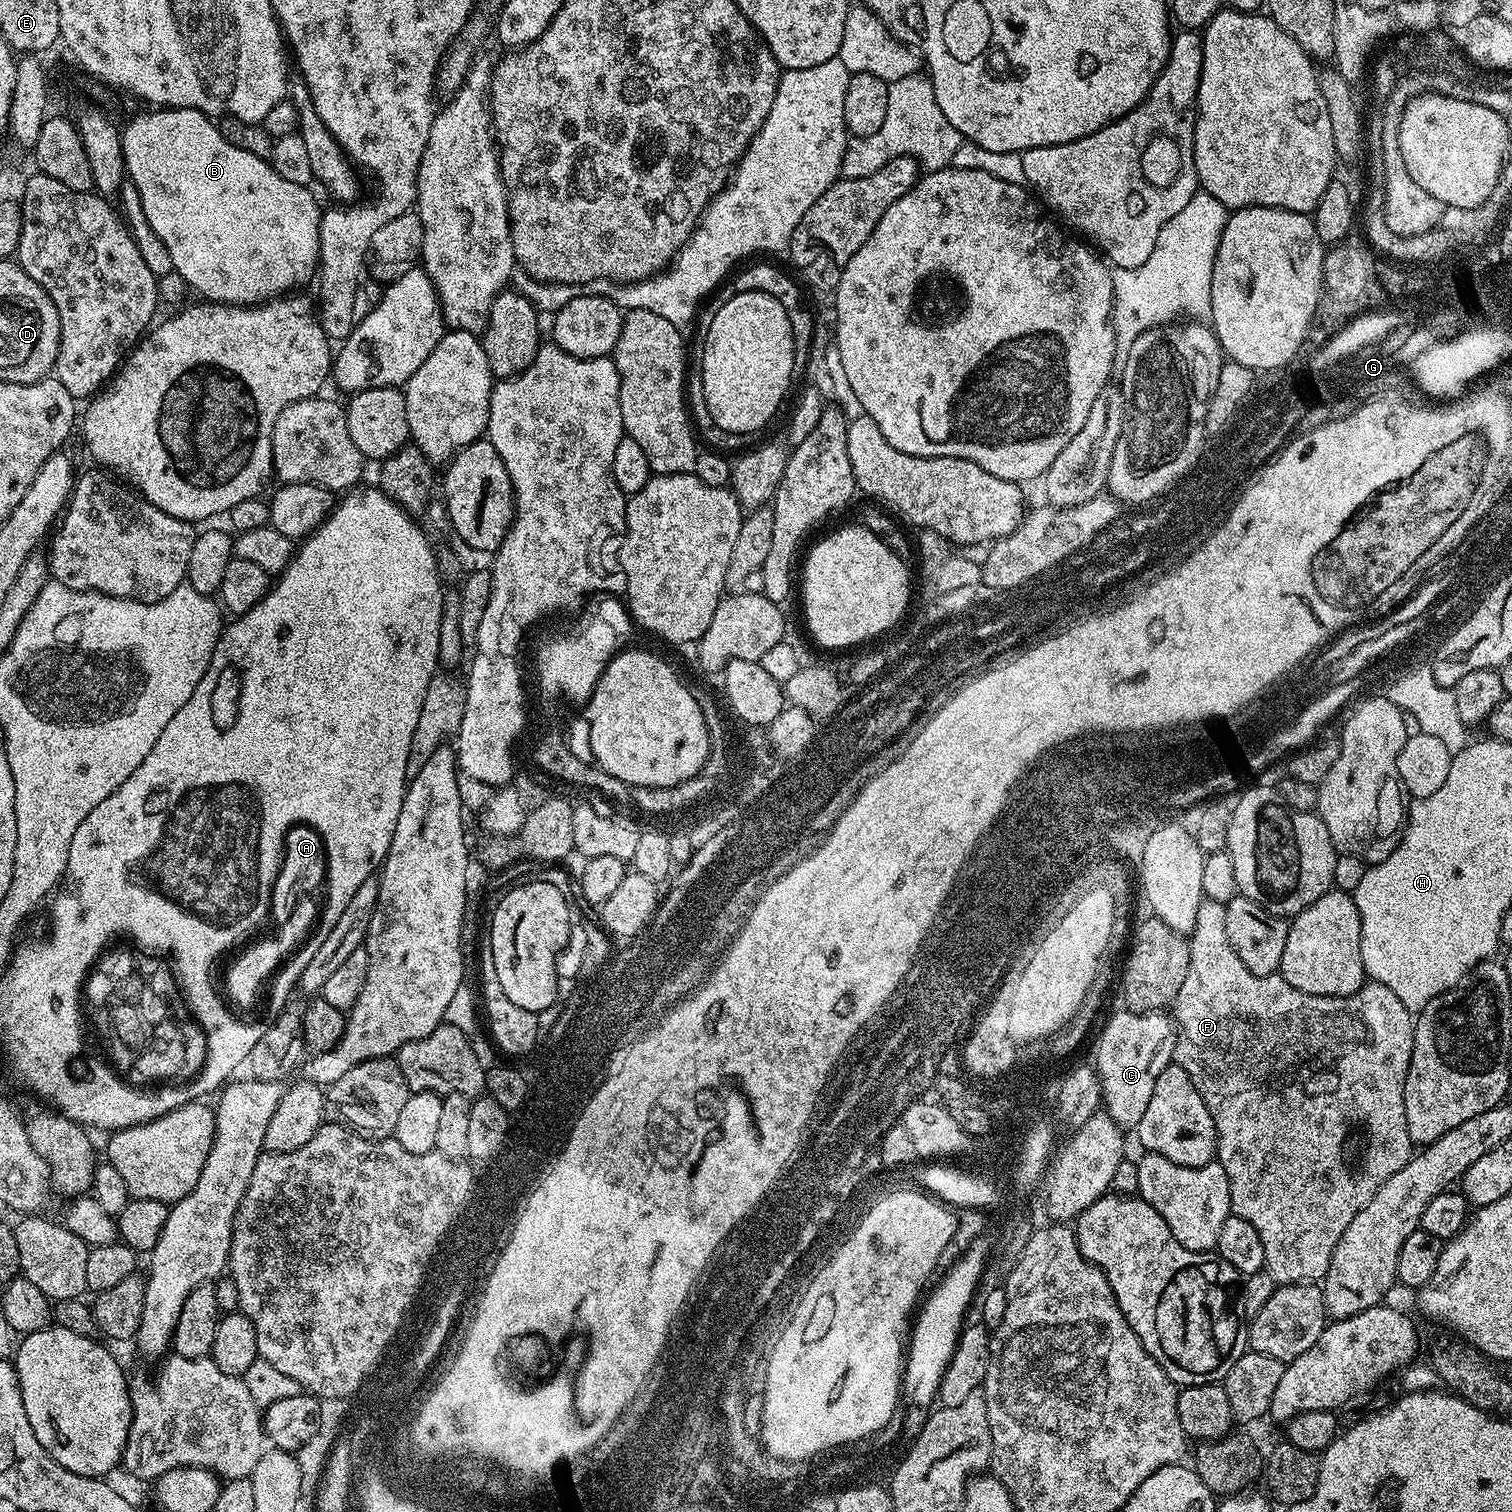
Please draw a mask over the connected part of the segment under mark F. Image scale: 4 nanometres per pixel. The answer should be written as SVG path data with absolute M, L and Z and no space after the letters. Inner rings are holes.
M1203 899L1198 906L1198 918L1194 918L1194 930L1190 933L1188 949L1190 950L1190 970L1186 970L1186 982L1182 982L1182 990L1178 990L1178 998L1170 1006L1170 1016L1176 1029L1176 1053L1174 1063L1182 1066L1186 1074L1190 1074L1190 1082L1202 1094L1202 1102L1206 1102L1206 1110L1210 1110L1210 1118L1214 1118L1216 1127L1215 1159L1226 1170L1226 1178L1230 1182L1230 1202L1232 1215L1246 1218L1254 1230L1258 1230L1258 1238L1262 1238L1262 1250L1266 1250L1264 1266L1266 1271L1281 1284L1311 1284L1323 1281L1328 1272L1330 1258L1334 1254L1334 1246L1338 1246L1338 1238L1346 1234L1346 1226L1354 1222L1354 1214L1374 1198L1374 1194L1406 1162L1414 1155L1414 1145L1406 1130L1406 1106L1404 1105L1404 1083L1410 1070L1410 1058L1414 1050L1414 1013L1388 987L1375 982L1366 982L1354 994L1349 996L1319 996L1318 994L1302 994L1302 990L1294 990L1286 978L1278 974L1255 976L1246 966L1242 966L1242 958L1234 954L1234 946L1230 946L1230 938L1226 938L1226 910L1222 902ZM1348 1128L1360 1128L1364 1135L1364 1153L1360 1156L1360 1169L1351 1172L1344 1161L1344 1143L1348 1140Z

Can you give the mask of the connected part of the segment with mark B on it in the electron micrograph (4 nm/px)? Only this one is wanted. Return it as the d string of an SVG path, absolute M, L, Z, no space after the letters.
M165 108L144 110L141 116L136 116L128 125L123 125L120 133L122 154L124 155L124 171L127 179L138 190L139 211L144 221L158 234L162 246L170 254L173 269L188 283L193 293L201 292L203 299L208 302L227 304L229 306L255 306L270 300L275 300L289 290L300 290L308 279L315 277L320 263L320 213L322 204L316 201L313 190L307 184L289 182L272 169L271 163L262 157L256 157L250 151L240 150L230 145L219 132L213 117L207 112L200 112L196 108Z

